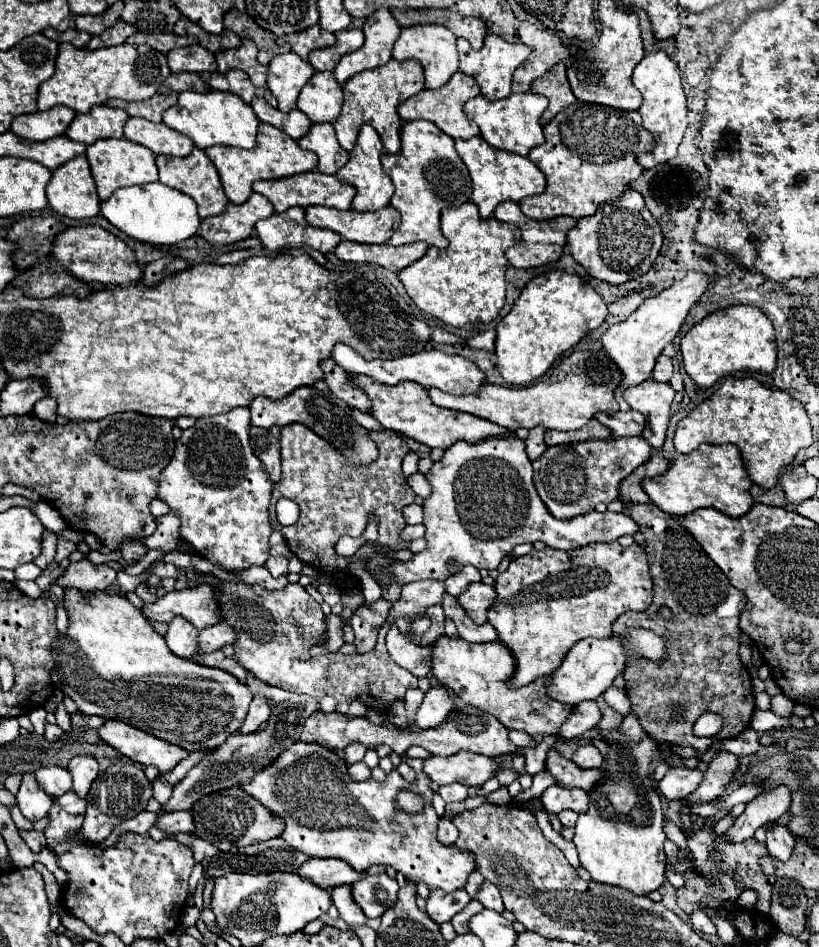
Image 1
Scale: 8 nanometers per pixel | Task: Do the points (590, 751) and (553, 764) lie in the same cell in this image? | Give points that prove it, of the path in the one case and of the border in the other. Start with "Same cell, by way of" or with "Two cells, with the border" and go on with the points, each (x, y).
Two cells, with the border (572, 759), (574, 765), (577, 765), (579, 768), (602, 769)

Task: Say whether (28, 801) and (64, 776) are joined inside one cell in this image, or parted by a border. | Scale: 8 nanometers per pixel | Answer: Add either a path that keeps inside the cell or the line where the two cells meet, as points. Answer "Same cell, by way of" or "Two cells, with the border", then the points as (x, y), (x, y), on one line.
Two cells, with the border (34, 773), (34, 777), (37, 779), (38, 785), (41, 785), (41, 788), (49, 796), (52, 796), (53, 798)

